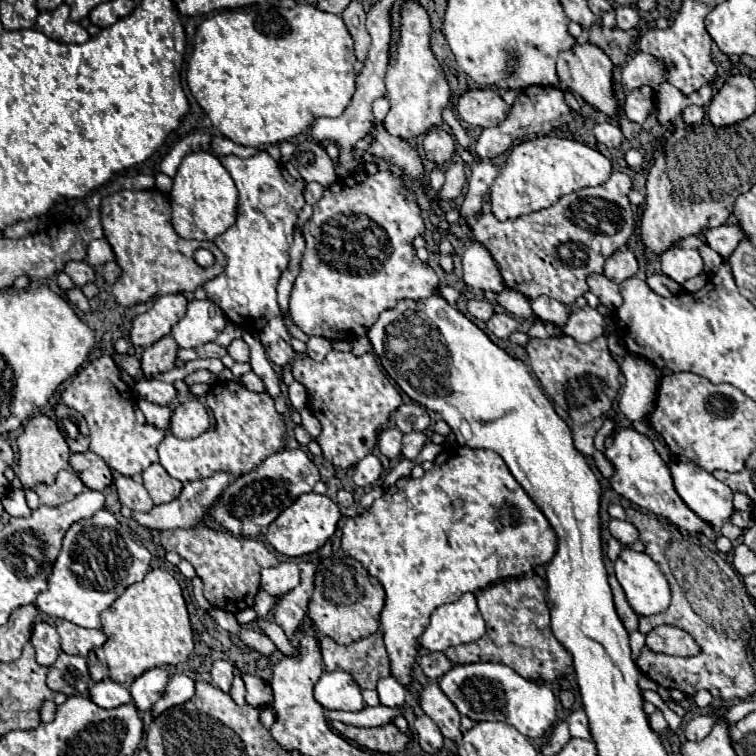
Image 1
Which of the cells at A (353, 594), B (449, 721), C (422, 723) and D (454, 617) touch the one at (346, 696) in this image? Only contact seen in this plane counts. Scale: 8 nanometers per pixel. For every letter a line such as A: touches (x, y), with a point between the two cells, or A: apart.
A: apart
B: apart
C: apart
D: apart

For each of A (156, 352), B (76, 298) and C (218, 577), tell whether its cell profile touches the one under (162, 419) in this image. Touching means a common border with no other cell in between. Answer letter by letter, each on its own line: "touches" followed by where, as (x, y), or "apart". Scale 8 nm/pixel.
A: apart
B: apart
C: apart

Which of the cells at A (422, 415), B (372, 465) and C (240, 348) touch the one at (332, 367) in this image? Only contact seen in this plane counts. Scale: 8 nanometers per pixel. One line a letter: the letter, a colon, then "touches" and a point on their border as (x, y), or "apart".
A: touches (394, 411)
B: touches (361, 459)
C: apart

